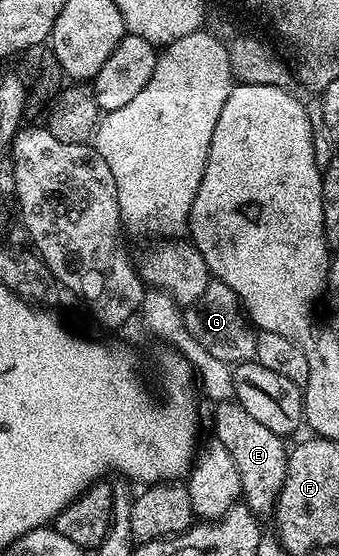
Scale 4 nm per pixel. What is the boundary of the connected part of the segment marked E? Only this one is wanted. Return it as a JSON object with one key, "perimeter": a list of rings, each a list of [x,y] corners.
{"perimeter":[[[236,400],[219,401],[214,409],[213,436],[236,459],[236,471],[240,471],[241,500],[256,515],[273,514],[274,504],[278,502],[280,487],[284,487],[286,474],[286,459],[288,445],[283,438],[278,437],[268,427],[263,427],[253,415],[248,415],[244,407]]]}

